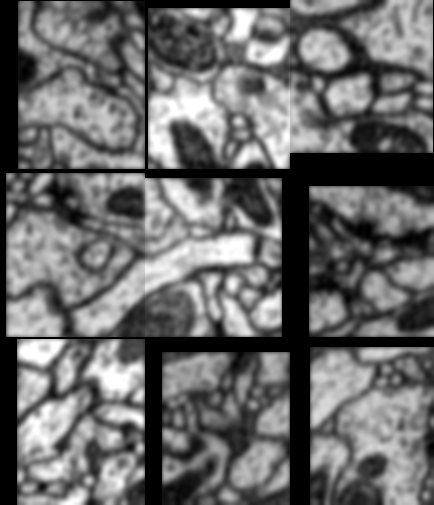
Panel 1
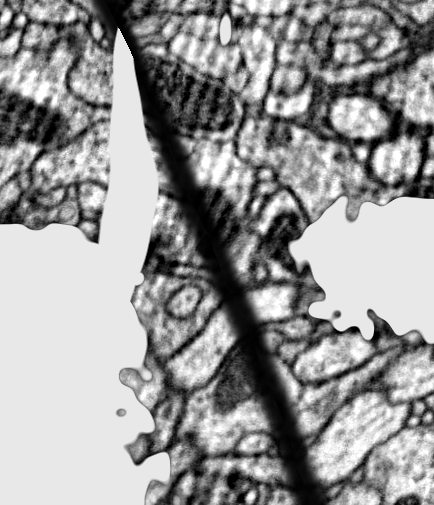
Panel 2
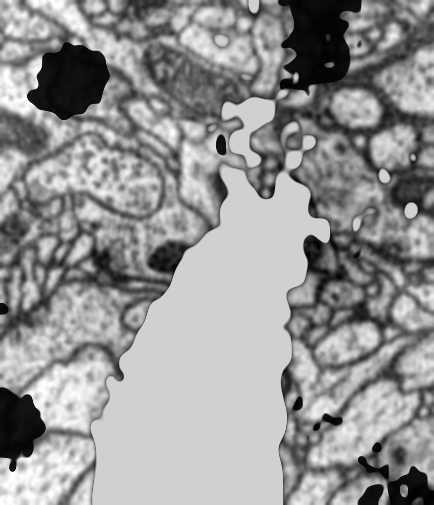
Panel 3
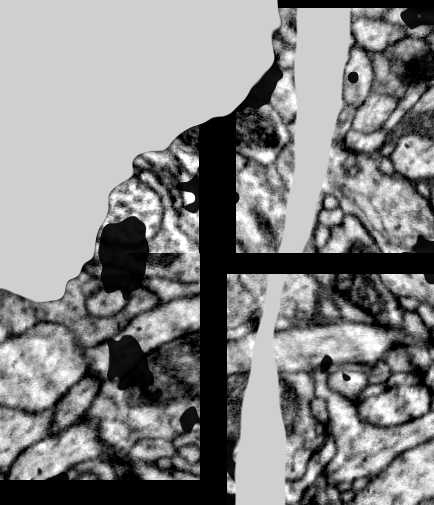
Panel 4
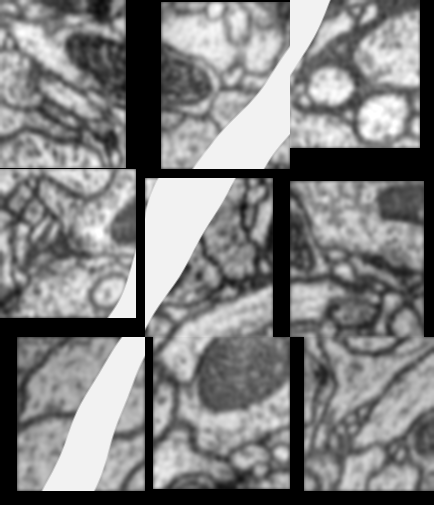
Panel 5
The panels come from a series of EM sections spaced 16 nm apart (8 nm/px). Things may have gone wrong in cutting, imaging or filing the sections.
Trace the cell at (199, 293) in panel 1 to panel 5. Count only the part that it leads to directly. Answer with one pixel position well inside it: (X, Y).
(260, 381)

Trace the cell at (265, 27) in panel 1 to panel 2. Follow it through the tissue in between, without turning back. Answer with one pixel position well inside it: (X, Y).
(288, 79)

